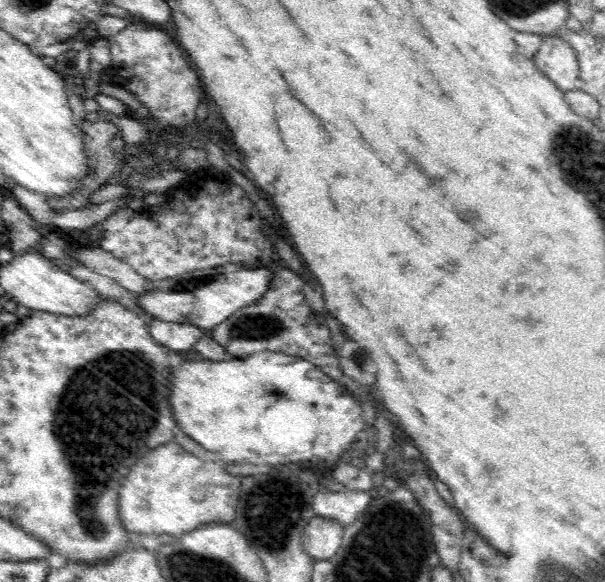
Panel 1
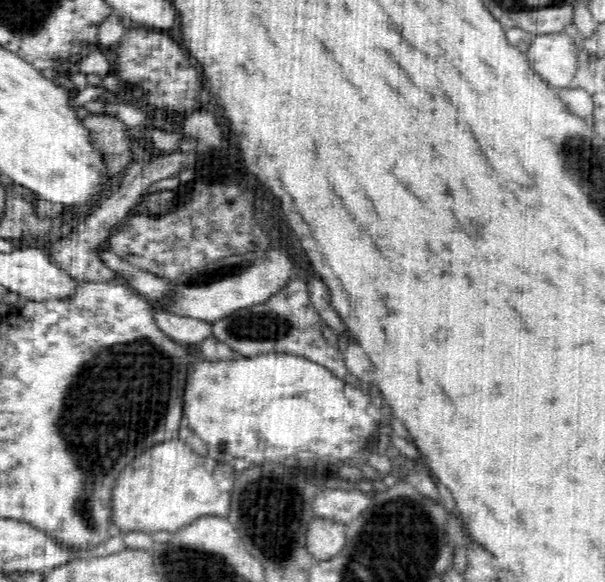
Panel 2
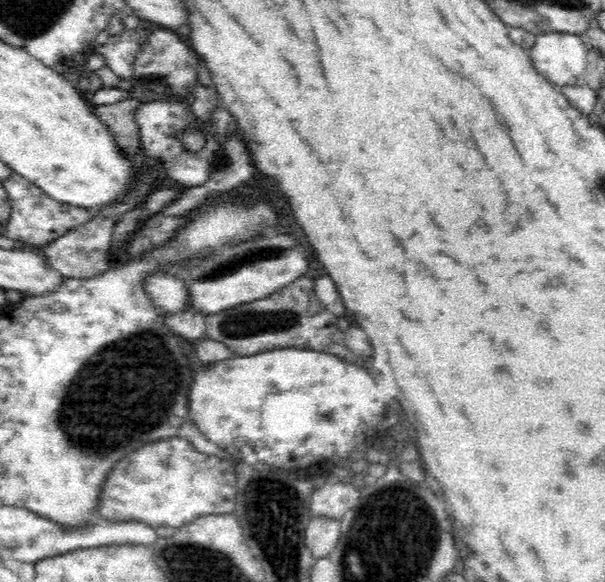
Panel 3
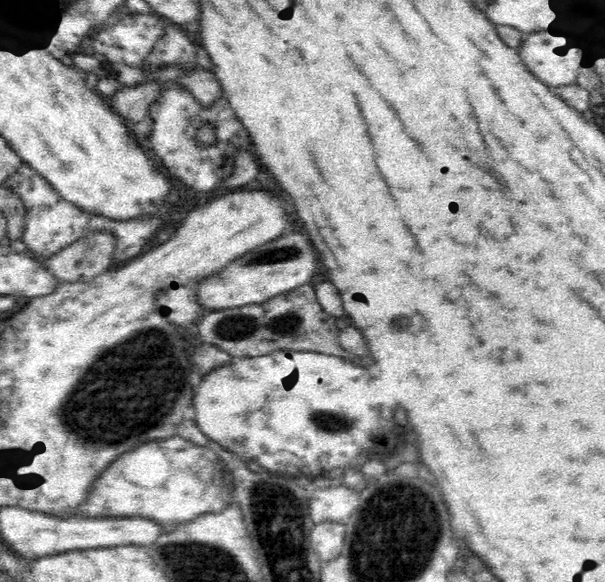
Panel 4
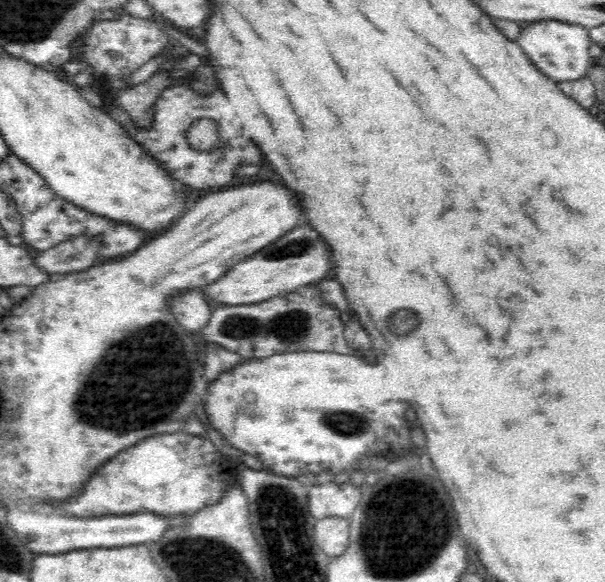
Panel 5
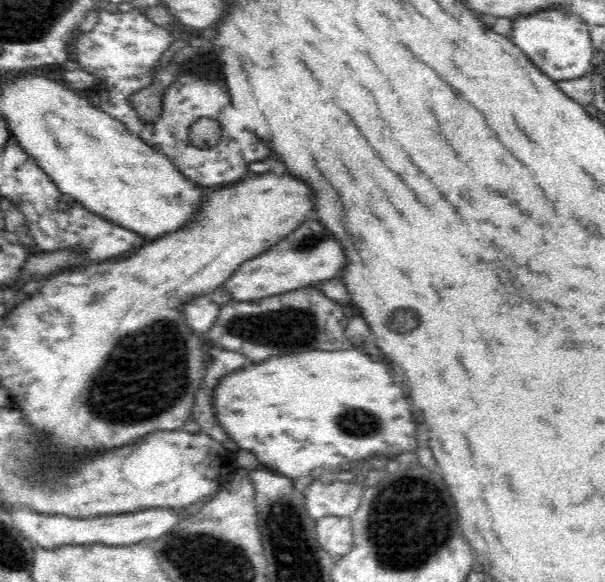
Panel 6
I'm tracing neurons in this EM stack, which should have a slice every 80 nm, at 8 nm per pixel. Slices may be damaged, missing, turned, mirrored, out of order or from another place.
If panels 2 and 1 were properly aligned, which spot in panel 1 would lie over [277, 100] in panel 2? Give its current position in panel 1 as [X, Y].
[277, 104]

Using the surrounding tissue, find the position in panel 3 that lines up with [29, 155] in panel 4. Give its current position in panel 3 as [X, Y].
[18, 157]

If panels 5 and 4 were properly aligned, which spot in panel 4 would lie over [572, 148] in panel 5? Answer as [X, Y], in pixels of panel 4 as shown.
[565, 146]

